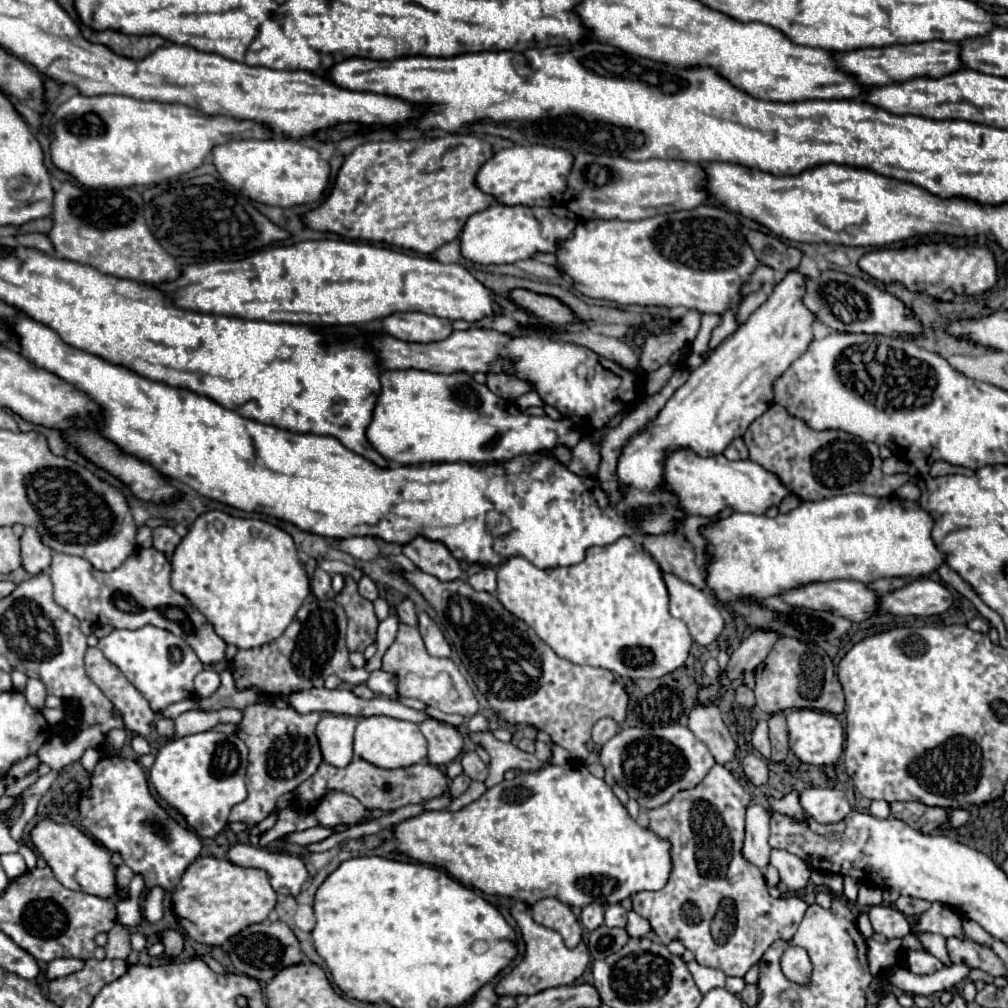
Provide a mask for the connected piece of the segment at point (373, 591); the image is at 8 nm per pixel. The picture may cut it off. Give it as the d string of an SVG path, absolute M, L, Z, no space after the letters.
M361 577L359 579L359 593L365 597L365 599L369 599L369 601L375 601L377 597L379 597L379 593L377 593L377 587L375 587L375 583L369 579L369 577Z

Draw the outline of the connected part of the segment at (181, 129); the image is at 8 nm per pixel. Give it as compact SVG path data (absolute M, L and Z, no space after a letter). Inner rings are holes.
M73 95L57 113L57 133L51 137L53 163L73 175L85 187L137 187L153 185L163 179L185 175L205 161L211 149L219 143L235 139L271 139L275 133L257 121L241 121L223 115L205 115L187 105L171 105L157 101L139 101L125 95Z

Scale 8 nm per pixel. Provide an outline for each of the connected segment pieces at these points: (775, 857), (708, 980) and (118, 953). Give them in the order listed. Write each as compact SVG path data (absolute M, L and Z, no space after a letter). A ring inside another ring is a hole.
M773 849L769 863L779 871L781 881L791 891L803 889L807 885L809 875L811 875L811 867L803 859L795 857L795 855L791 855L791 853L783 851L783 849Z
M689 961L685 965L687 965L689 973L693 975L693 979L695 979L701 993L707 993L707 991L711 991L715 987L725 987L727 977L725 977L723 971L711 969L711 967L701 967L697 961Z
M117 923L117 925L109 931L109 941L107 941L107 945L105 945L107 957L109 957L109 959L127 959L127 955L131 953L129 937L131 937L131 931L129 931L125 925L119 925L119 923Z

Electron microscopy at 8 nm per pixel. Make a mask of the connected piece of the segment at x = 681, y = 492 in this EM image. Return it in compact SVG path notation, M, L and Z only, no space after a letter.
M675 449L663 461L663 489L679 497L679 509L687 515L715 517L725 507L739 513L765 513L771 505L779 505L789 493L787 487L761 465L745 461L729 461L723 455L699 457L691 449Z

